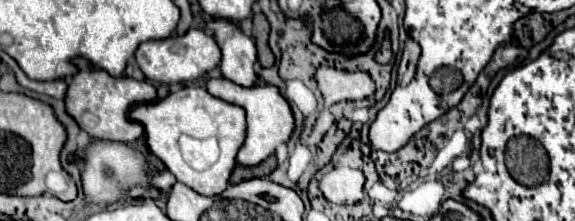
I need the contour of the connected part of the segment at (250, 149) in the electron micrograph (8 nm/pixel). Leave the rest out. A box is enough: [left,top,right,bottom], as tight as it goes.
[208,79,294,167]

